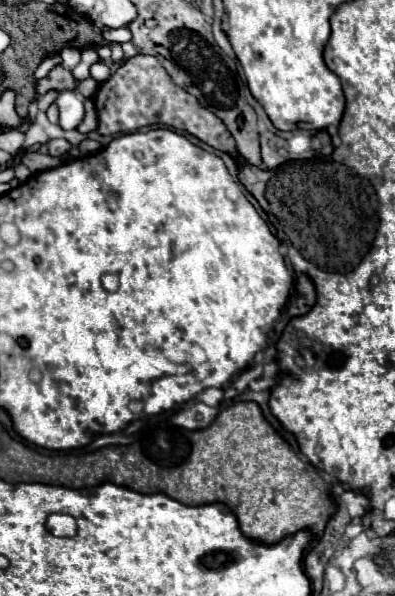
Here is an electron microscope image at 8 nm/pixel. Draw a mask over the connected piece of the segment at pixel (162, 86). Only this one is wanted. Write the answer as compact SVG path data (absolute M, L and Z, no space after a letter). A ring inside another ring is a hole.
M137 54L133 58L127 58L117 68L117 72L109 76L109 80L99 84L93 96L93 104L99 118L97 132L103 136L127 134L159 122L179 132L187 132L215 150L223 150L231 156L237 156L235 140L227 130L227 126L223 124L223 120L217 118L211 110L203 108L193 94L179 88L171 80L167 70L161 66L161 62L151 54Z

